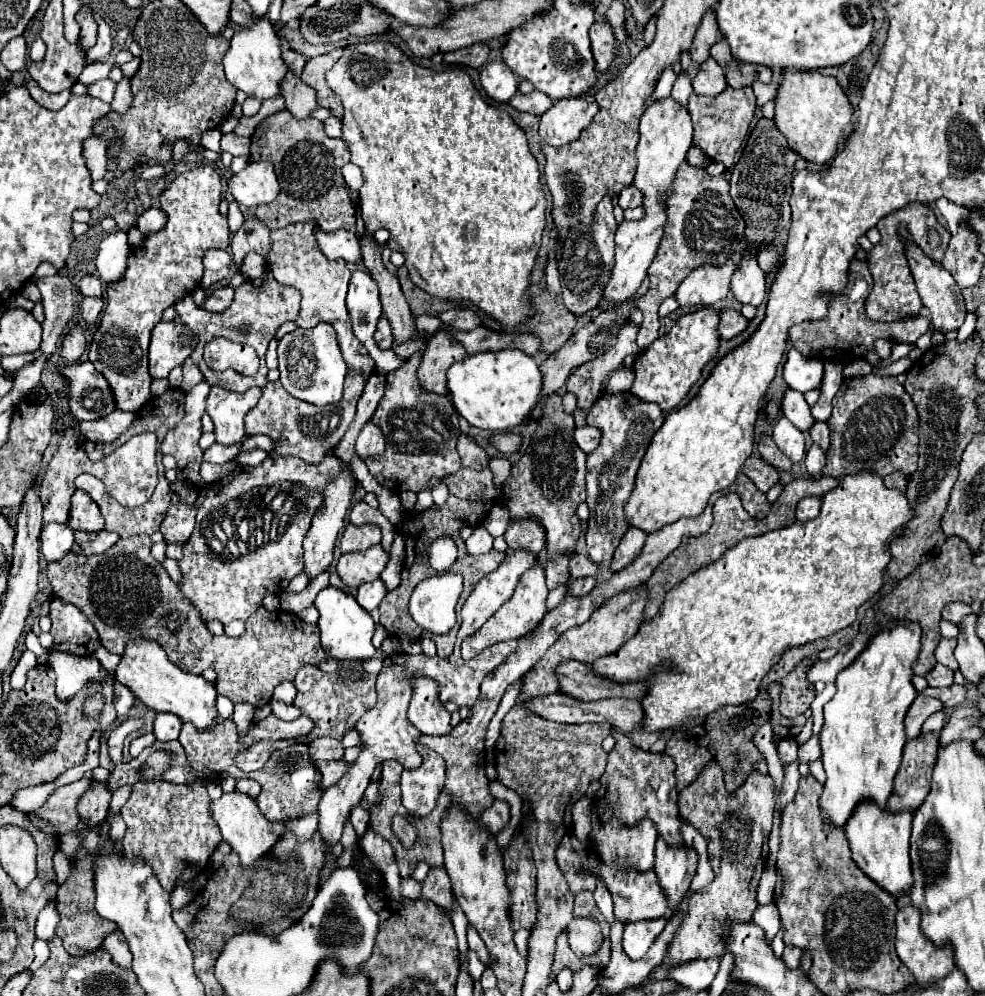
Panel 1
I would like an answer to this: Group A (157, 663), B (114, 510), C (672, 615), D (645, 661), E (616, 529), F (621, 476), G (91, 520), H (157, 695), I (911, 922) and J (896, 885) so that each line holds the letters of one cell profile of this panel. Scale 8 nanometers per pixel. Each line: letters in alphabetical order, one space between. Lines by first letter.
A H
B
C D
E F
G
I
J

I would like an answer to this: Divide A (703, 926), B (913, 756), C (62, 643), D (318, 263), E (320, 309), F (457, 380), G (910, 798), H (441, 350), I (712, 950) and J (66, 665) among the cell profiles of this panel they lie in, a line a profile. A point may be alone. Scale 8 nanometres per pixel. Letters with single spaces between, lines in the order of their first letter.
A I
B G
C
D E
F
H
J

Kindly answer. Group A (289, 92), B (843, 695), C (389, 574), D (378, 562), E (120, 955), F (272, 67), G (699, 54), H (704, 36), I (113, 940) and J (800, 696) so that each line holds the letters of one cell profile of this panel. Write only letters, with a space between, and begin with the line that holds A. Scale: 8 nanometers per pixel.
A
B
C
D
E I
F
G H
J

